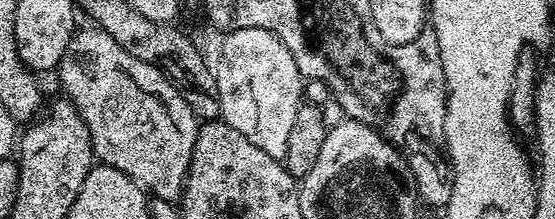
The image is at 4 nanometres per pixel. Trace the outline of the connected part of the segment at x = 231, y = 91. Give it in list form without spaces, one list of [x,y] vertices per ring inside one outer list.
[[[248,27],[227,33],[215,67],[221,119],[270,157],[285,159],[297,110],[303,103],[304,77],[293,55],[273,32]]]

